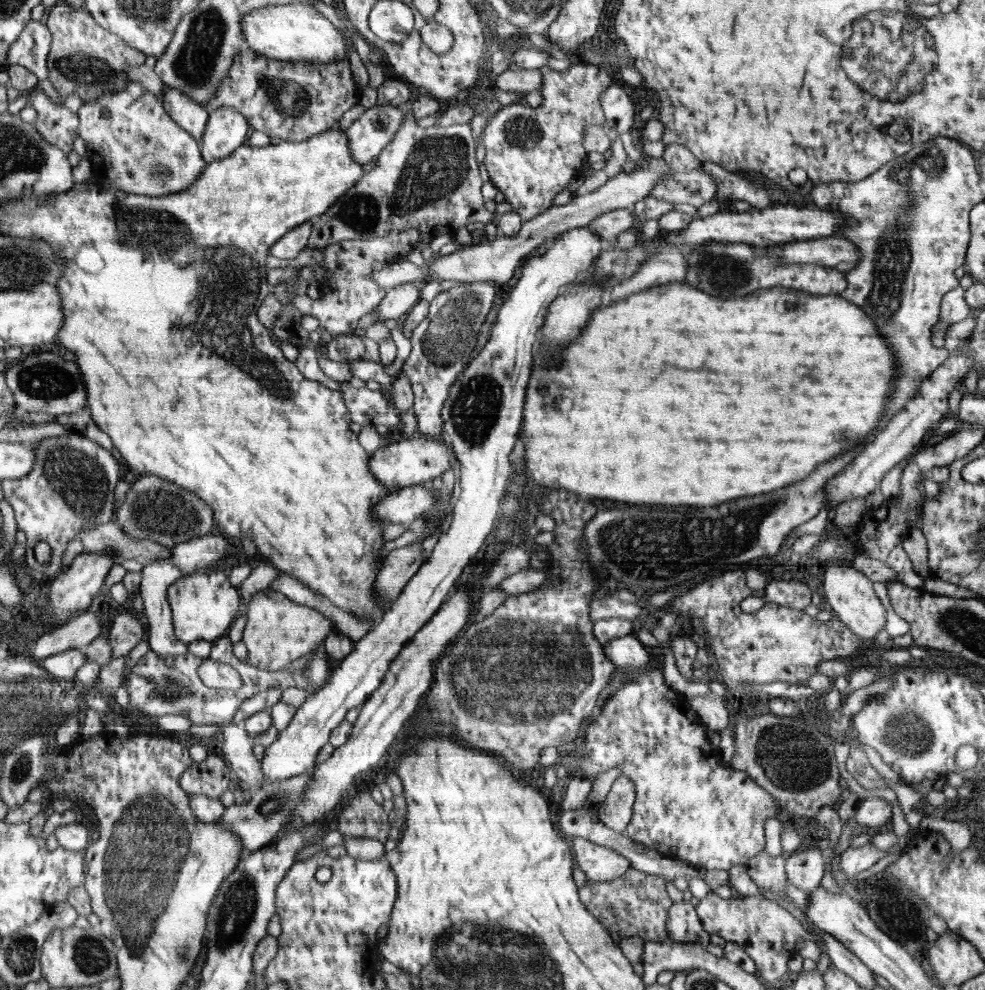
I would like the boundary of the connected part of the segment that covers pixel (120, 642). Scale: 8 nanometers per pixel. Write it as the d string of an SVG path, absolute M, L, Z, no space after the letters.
M119 605L110 630L109 644L112 648L112 658L120 658L132 650L142 640L146 639L146 621L136 618L134 612Z

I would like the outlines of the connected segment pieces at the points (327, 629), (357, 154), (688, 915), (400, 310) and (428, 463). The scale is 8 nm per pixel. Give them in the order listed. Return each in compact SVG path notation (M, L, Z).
M270 588L256 592L244 609L247 624L242 641L248 649L247 664L258 670L282 670L290 662L312 652L312 648L319 646L334 632L333 624L325 615Z
M388 104L366 109L346 130L351 157L365 168L371 167L400 129L404 115L406 111L399 106Z
M680 901L668 908L666 931L672 941L698 944L706 949L710 944L710 933L702 925L696 908L690 903Z
M404 283L388 290L382 304L378 304L378 321L386 319L401 320L410 309L421 299L421 292L414 283Z
M416 433L396 442L387 440L373 454L370 457L370 474L374 474L374 478L378 478L378 482L382 482L388 491L433 481L448 469L459 466L452 446L446 440L438 442L434 438L420 438Z

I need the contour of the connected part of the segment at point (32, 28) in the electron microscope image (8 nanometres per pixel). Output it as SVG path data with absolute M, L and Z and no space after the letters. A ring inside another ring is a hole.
M34 20L28 22L6 55L6 67L20 65L30 70L38 81L48 79L47 58L51 50L51 39L50 30L46 25Z

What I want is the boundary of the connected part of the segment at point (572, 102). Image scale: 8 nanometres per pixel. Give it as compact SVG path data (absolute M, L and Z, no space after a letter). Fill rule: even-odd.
M546 65L538 69L543 73L542 103L536 108L516 102L501 107L486 124L484 140L482 140L486 148L483 164L488 171L489 180L506 195L508 202L523 221L532 220L550 209L552 198L558 192L562 192L566 184L582 170L584 158L588 156L584 149L584 130L586 126L602 127L606 124L601 96L610 86L615 85L610 72L592 65L570 65L564 72L555 72Z

